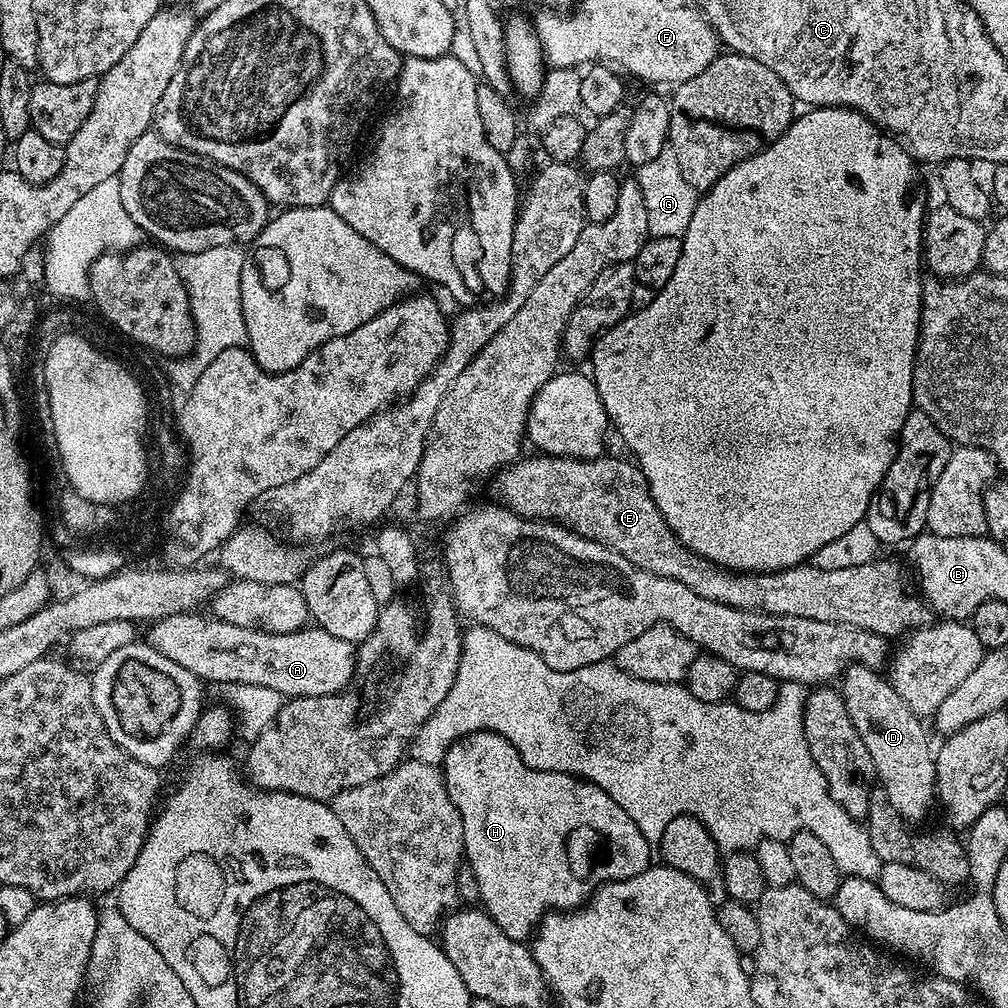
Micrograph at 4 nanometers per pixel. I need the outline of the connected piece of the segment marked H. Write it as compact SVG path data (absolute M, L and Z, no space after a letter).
M471 732L469 736L462 736L455 740L444 753L442 775L444 788L460 812L464 856L467 864L474 870L474 878L478 882L480 891L480 904L483 911L492 916L494 922L498 922L498 926L502 926L502 930L506 930L506 934L510 934L510 938L521 942L527 941L533 935L534 929L543 918L544 913L579 908L600 885L609 884L612 880L634 878L634 874L642 874L642 870L649 867L650 845L646 842L646 838L642 838L642 830L638 830L638 826L634 826L634 818L630 818L630 814L626 814L626 810L622 810L622 806L618 806L614 802L614 798L610 798L610 794L603 792L589 780L572 776L569 772L547 772L530 767L521 760L512 743L496 732Z

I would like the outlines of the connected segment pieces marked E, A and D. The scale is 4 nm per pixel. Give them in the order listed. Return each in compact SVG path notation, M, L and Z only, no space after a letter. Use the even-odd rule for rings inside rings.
M611 454L596 456L592 460L579 460L569 456L532 455L536 456L525 455L513 460L498 473L500 496L504 499L502 504L507 511L523 516L525 520L551 522L562 528L569 528L571 532L578 533L590 542L598 542L614 550L614 554L622 554L626 562L650 574L682 582L682 586L694 590L694 594L710 602L722 602L722 606L765 612L771 616L814 618L814 622L846 624L849 628L861 628L885 638L893 638L892 636L898 635L899 632L908 634L933 623L932 609L917 595L913 585L912 588L908 585L908 580L896 560L877 558L868 564L855 564L834 570L822 570L815 568L810 562L805 562L792 568L783 568L781 572L733 572L731 568L721 568L720 565L711 564L706 558L694 554L672 533L654 498L648 493L646 478L631 459L615 460Z
M180 613L164 616L153 621L152 631L146 636L147 643L165 654L171 661L185 666L197 679L217 684L252 684L276 690L283 697L321 696L322 694L345 691L353 683L356 675L356 648L353 641L334 638L332 634L315 626L305 626L290 634L274 634L250 630L248 627L234 626L213 617L200 616L201 613Z
M849 664L844 669L838 680L838 691L844 700L846 712L850 716L850 722L862 738L863 745L866 746L867 753L875 768L875 779L879 787L884 788L894 810L909 825L915 826L919 820L924 820L928 816L928 811L932 808L932 800L937 799L936 790L936 762L933 749L928 749L928 736L924 733L925 721L912 713L910 706L898 698L894 690L891 679L880 677L881 673L873 668L866 668L861 664Z

